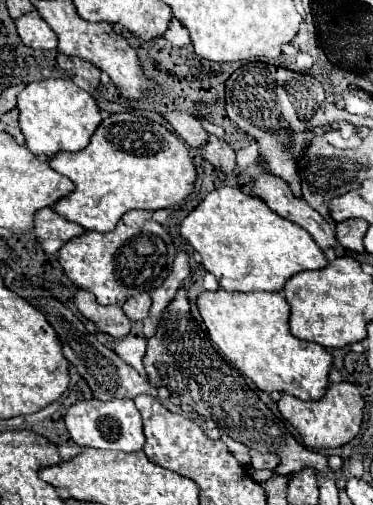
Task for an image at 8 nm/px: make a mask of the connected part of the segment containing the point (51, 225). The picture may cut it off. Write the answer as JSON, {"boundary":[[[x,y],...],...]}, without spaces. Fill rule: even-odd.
{"boundary":[[[51,208],[37,210],[33,224],[35,224],[37,244],[41,246],[43,252],[49,252],[49,254],[55,254],[67,240],[85,232],[85,228],[61,218]]]}

